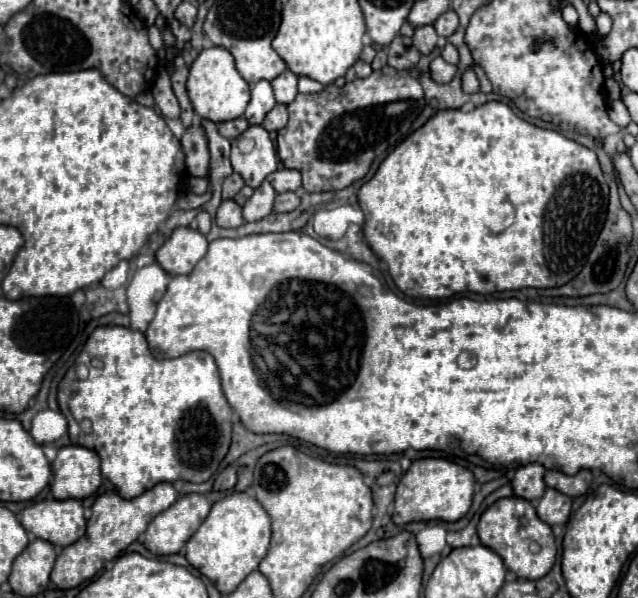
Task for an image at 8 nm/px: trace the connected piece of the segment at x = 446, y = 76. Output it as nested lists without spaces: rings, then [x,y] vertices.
[[[436,57],[432,63],[430,63],[430,73],[432,73],[432,79],[438,81],[438,83],[450,83],[452,77],[456,75],[458,67],[456,65],[450,65],[446,63],[442,57]]]

